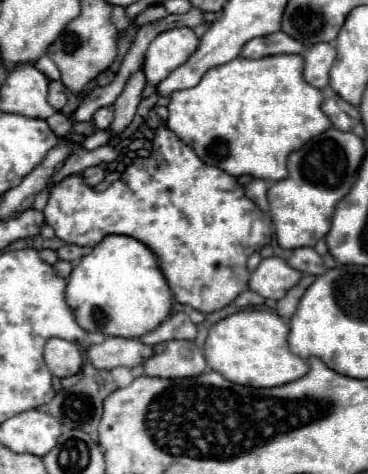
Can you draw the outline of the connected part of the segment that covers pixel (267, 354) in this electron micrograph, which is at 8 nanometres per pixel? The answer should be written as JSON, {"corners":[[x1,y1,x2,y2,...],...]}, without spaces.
{"corners":[[242,310,236,312,208,332,204,358,208,366,222,372,232,384,254,386,254,388,274,388,302,378,308,372,308,362,288,350,288,322,274,312,266,310]]}

